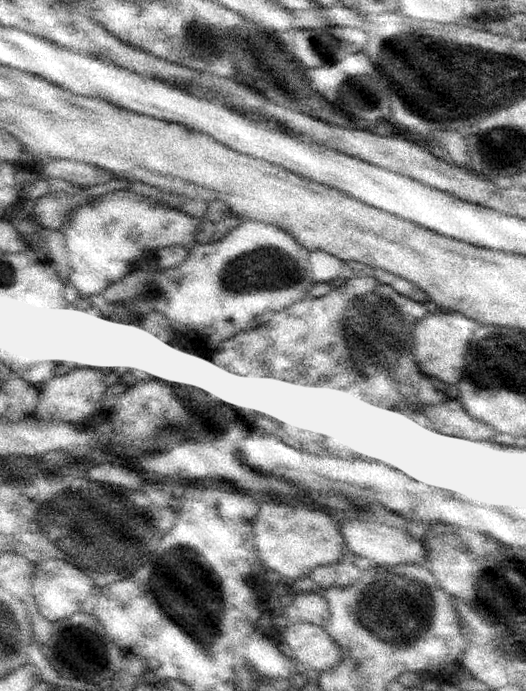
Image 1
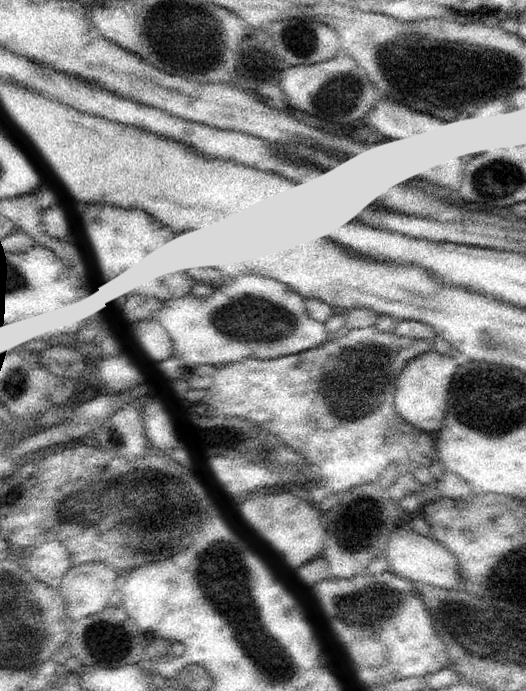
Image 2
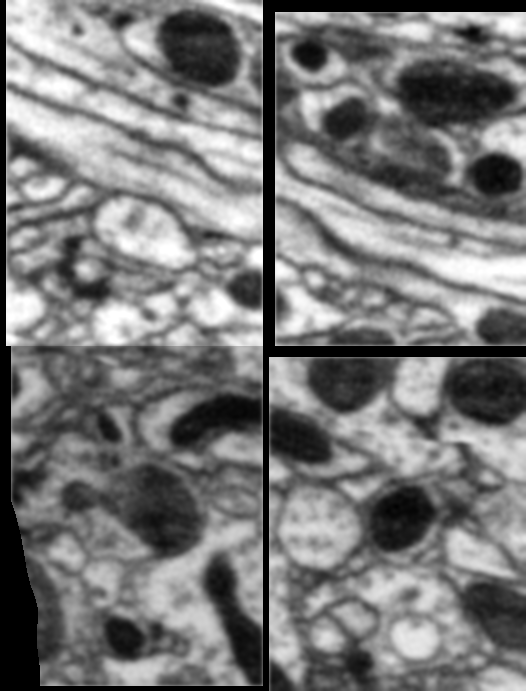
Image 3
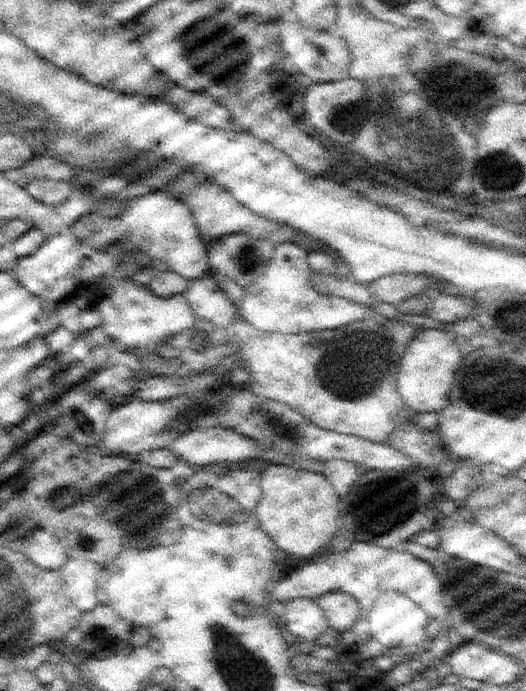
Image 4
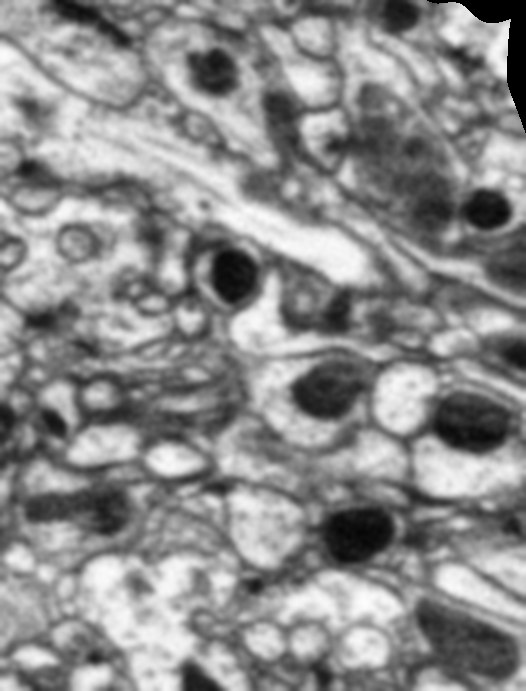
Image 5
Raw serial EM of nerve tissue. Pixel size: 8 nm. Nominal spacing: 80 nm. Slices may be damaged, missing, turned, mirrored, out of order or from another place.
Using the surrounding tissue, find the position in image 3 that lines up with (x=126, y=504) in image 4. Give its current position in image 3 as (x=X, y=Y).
(x=152, y=503)

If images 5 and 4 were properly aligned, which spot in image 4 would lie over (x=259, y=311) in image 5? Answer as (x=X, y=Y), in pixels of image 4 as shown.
(x=278, y=289)

